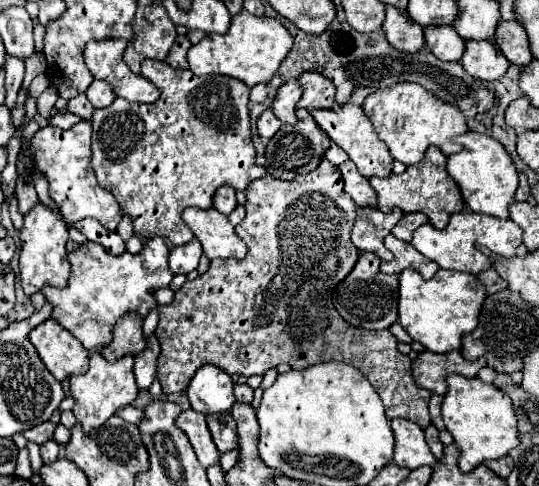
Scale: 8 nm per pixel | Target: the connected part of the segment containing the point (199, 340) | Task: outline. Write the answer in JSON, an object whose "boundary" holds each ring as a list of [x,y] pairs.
{"boundary":[[[324,159],[312,173],[296,177],[294,181],[280,181],[280,179],[276,179],[272,175],[264,175],[258,181],[254,181],[252,185],[248,185],[248,189],[246,189],[246,205],[244,207],[246,207],[246,217],[242,219],[240,225],[236,225],[236,233],[248,245],[246,257],[244,259],[214,259],[210,263],[210,269],[204,275],[198,275],[194,281],[186,281],[176,291],[176,297],[174,297],[174,301],[170,305],[158,305],[160,323],[156,327],[156,337],[158,337],[160,347],[162,347],[160,359],[158,359],[158,379],[162,383],[162,391],[164,393],[184,391],[186,385],[188,385],[188,381],[196,373],[196,369],[200,365],[204,365],[204,363],[218,365],[228,375],[238,373],[238,375],[244,375],[244,377],[252,377],[252,375],[264,375],[268,369],[278,367],[280,363],[288,363],[292,369],[306,369],[306,367],[322,363],[322,361],[344,361],[344,363],[350,363],[350,365],[362,369],[362,373],[366,375],[366,379],[372,383],[372,387],[380,395],[380,399],[382,399],[382,403],[386,407],[386,417],[388,419],[404,417],[404,419],[414,421],[418,427],[426,429],[430,425],[428,401],[430,401],[432,393],[428,393],[426,389],[422,389],[422,387],[418,387],[414,383],[412,369],[410,369],[410,357],[402,355],[398,351],[398,339],[388,329],[382,329],[382,331],[364,331],[364,329],[348,325],[338,315],[338,311],[334,309],[334,303],[332,303],[332,289],[346,277],[348,271],[352,271],[352,267],[354,267],[354,263],[358,259],[358,249],[350,241],[350,233],[352,233],[352,227],[354,227],[354,221],[356,221],[356,203],[344,193],[344,183],[342,183],[342,177],[340,177],[340,169],[336,165],[332,165],[330,161]]]}

